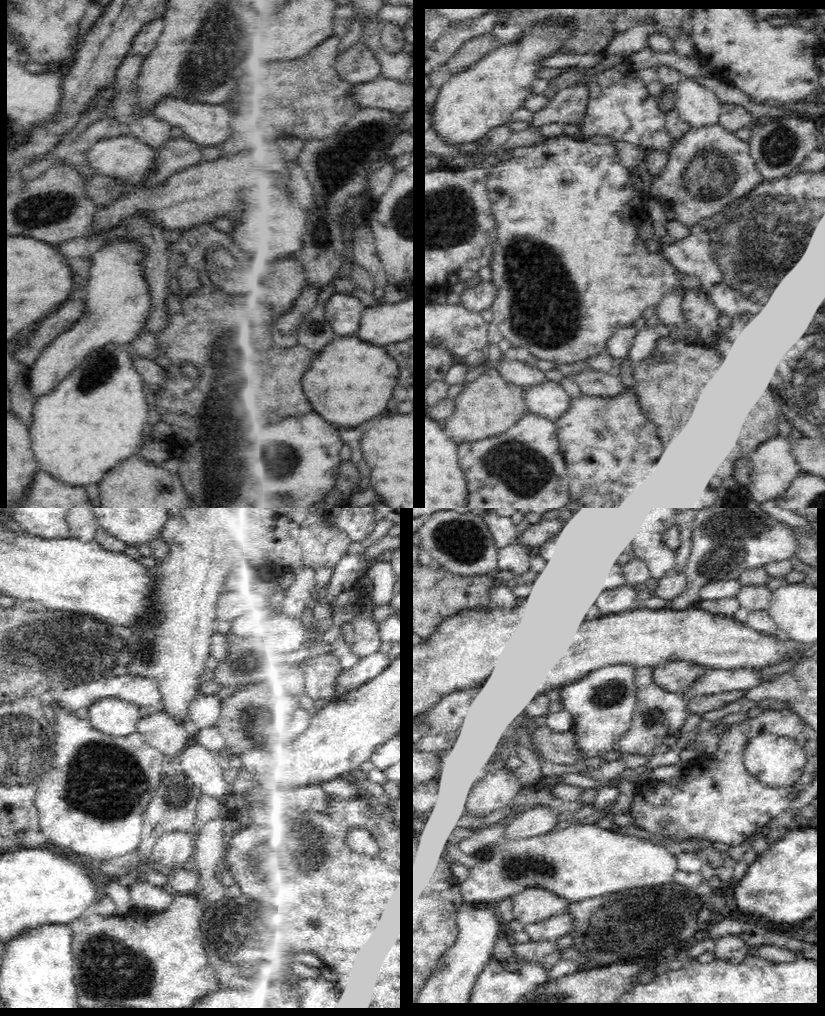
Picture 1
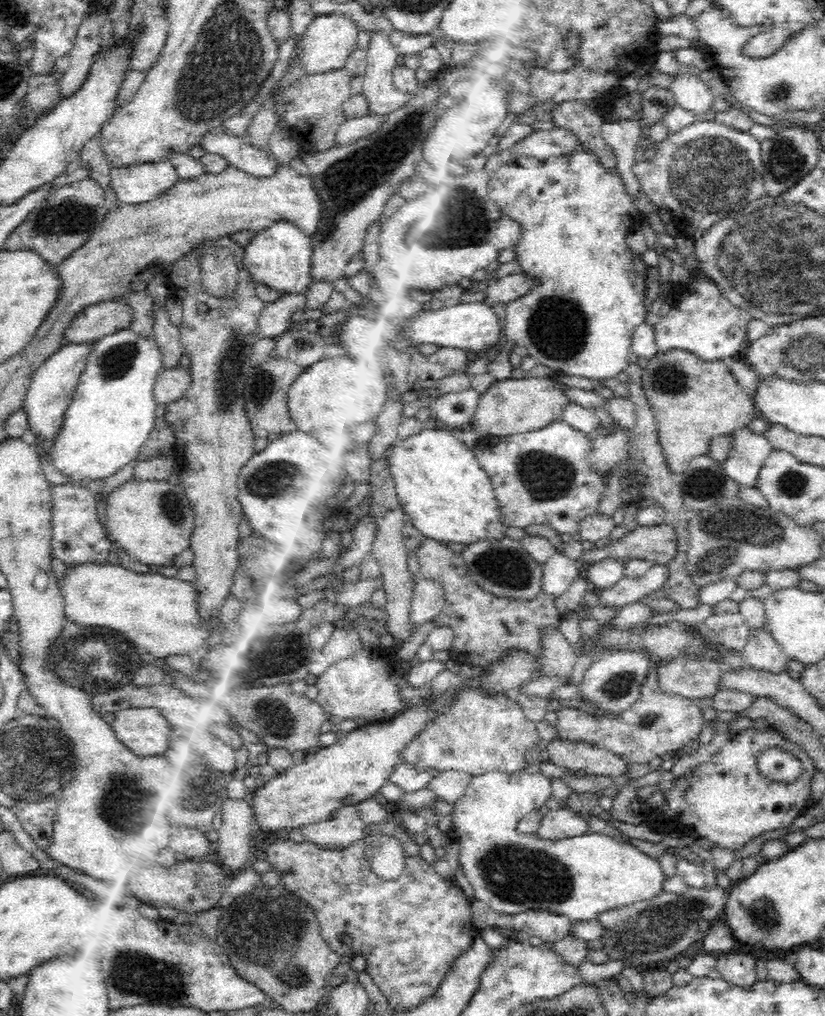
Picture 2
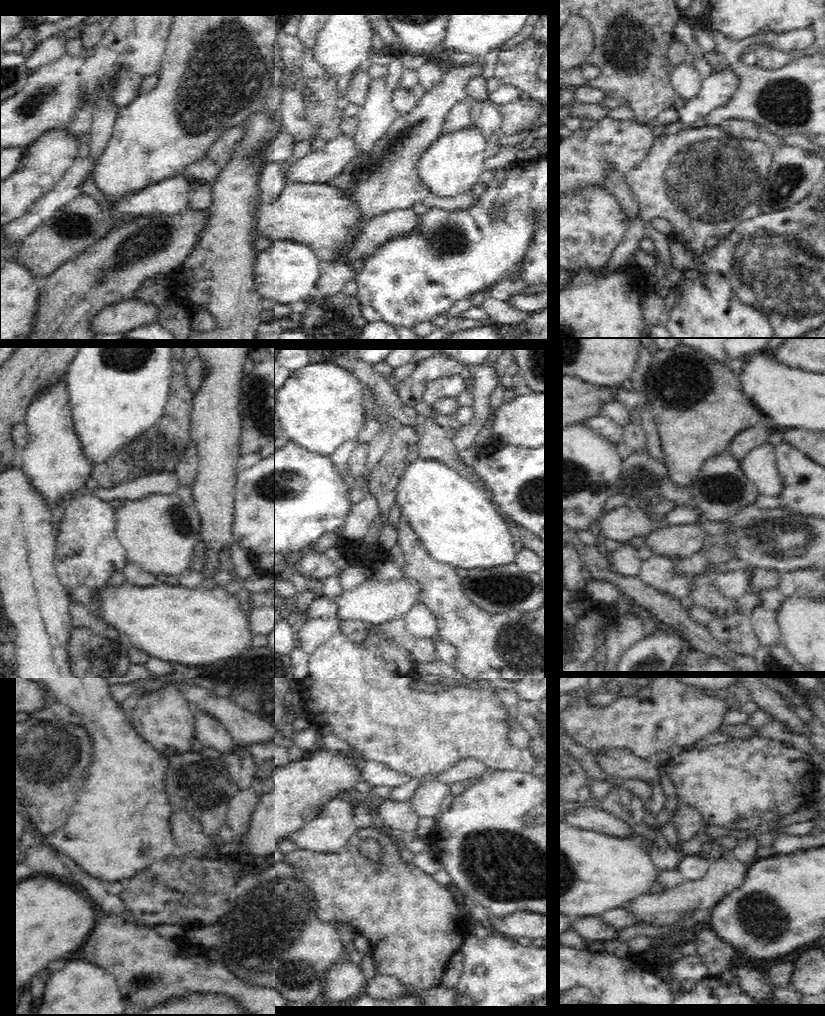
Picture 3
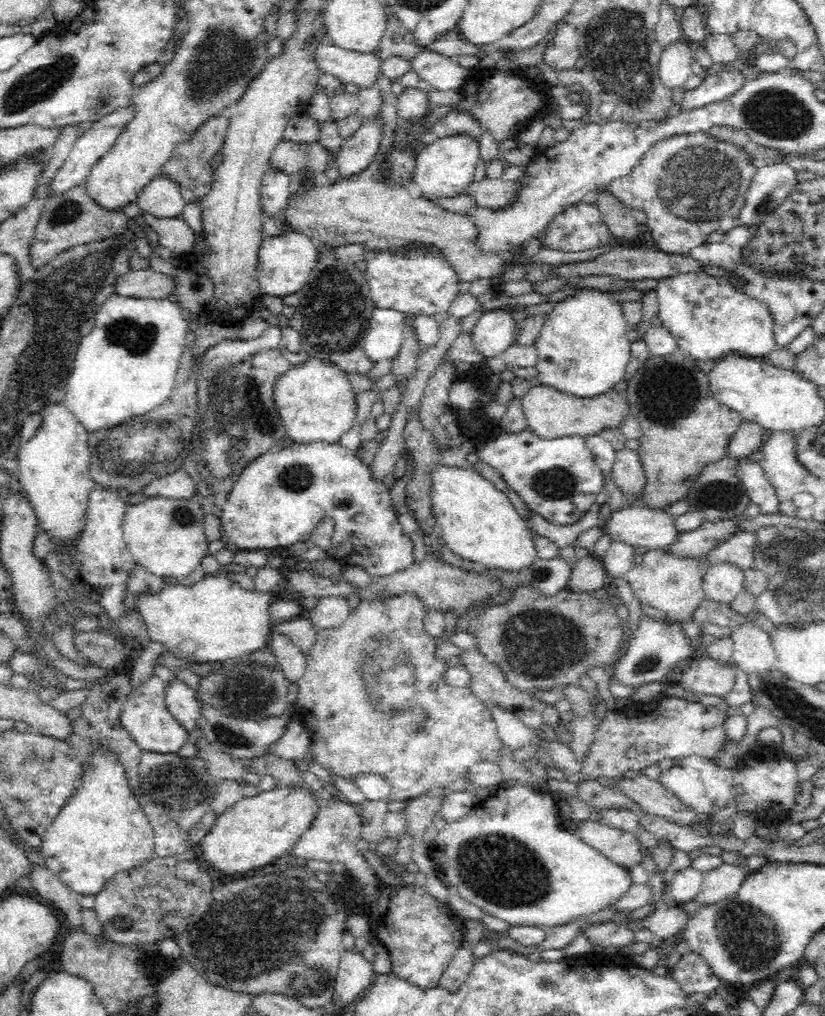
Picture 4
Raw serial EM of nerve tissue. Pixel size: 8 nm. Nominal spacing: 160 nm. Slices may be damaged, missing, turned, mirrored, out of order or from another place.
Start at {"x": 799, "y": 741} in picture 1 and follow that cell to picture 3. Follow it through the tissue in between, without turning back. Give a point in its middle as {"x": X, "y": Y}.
{"x": 743, "y": 784}

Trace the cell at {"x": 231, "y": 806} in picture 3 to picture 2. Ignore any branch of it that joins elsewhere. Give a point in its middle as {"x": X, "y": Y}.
{"x": 235, "y": 836}

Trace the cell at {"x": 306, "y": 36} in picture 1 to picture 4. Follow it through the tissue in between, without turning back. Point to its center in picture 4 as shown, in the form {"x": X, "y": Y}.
{"x": 357, "y": 20}

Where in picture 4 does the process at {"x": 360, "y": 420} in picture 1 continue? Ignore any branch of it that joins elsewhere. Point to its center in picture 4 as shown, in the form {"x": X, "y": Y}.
{"x": 315, "y": 400}

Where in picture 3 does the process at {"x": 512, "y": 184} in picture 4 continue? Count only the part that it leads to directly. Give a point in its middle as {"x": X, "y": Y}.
{"x": 389, "y": 179}

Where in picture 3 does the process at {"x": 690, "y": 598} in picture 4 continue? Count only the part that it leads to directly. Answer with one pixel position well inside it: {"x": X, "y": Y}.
{"x": 659, "y": 572}

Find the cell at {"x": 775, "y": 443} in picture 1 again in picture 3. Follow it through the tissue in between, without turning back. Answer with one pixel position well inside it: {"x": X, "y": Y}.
{"x": 760, "y": 466}

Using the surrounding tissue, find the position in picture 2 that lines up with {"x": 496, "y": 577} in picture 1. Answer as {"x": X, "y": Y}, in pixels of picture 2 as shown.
{"x": 532, "y": 604}

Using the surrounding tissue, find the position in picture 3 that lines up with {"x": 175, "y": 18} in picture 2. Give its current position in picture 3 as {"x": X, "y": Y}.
{"x": 178, "y": 26}

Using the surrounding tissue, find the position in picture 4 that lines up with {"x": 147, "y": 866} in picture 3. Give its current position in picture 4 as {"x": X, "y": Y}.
{"x": 132, "y": 868}

